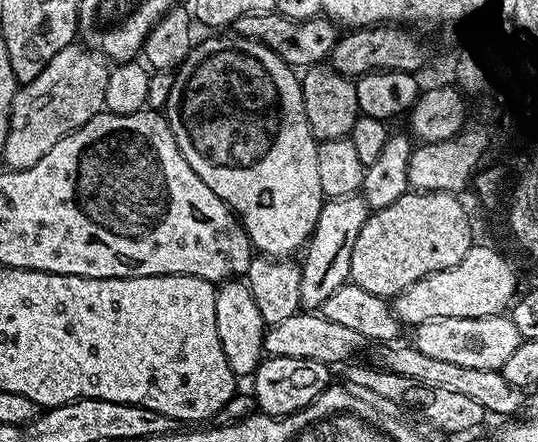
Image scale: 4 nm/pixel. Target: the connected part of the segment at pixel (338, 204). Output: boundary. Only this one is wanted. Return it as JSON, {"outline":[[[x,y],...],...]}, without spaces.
{"outline":[[[360,193],[347,195],[341,199],[328,199],[325,202],[318,213],[314,233],[303,252],[304,263],[299,264],[302,277],[300,306],[303,310],[315,312],[333,295],[334,289],[349,282],[350,256],[354,253],[354,241],[358,241],[358,233],[362,233],[362,225],[366,225],[369,214],[369,205]]]}

